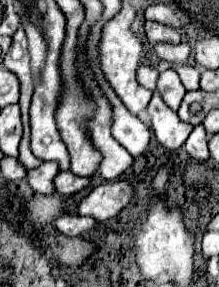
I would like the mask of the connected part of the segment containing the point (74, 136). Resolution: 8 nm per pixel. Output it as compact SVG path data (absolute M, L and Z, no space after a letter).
M77 81L63 85L57 101L57 129L61 141L65 141L71 155L71 171L79 177L91 177L101 161L101 153L93 149L85 135L83 119L89 113L89 103L83 99L83 91Z

